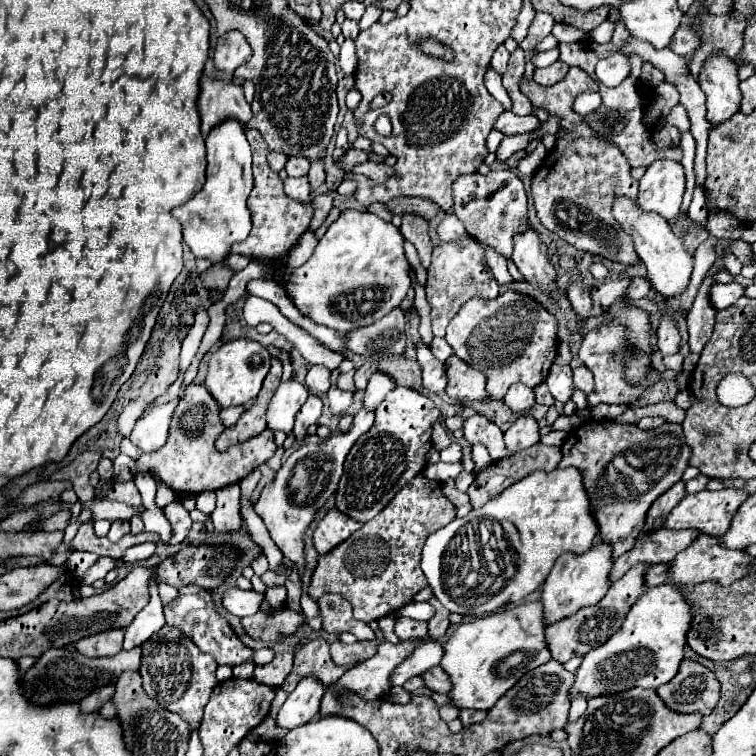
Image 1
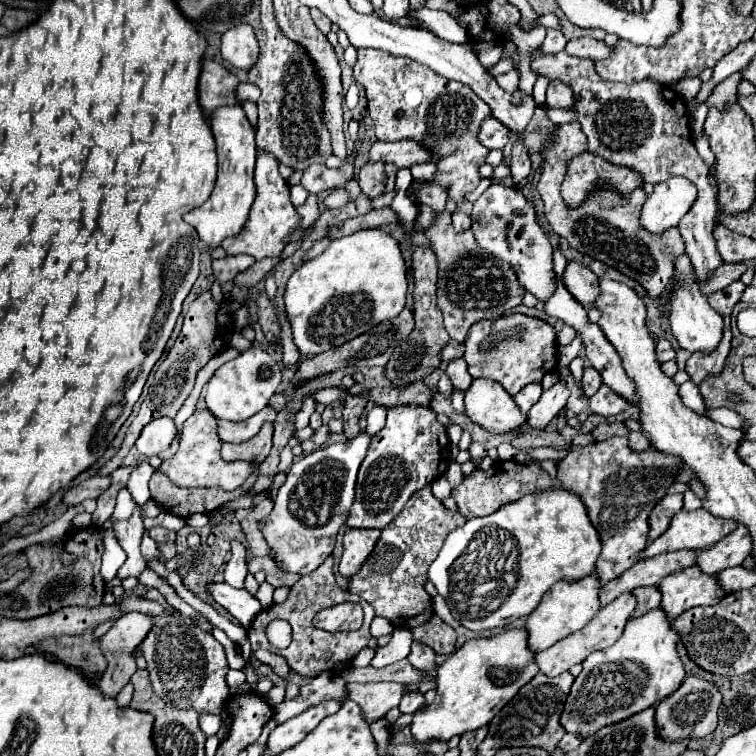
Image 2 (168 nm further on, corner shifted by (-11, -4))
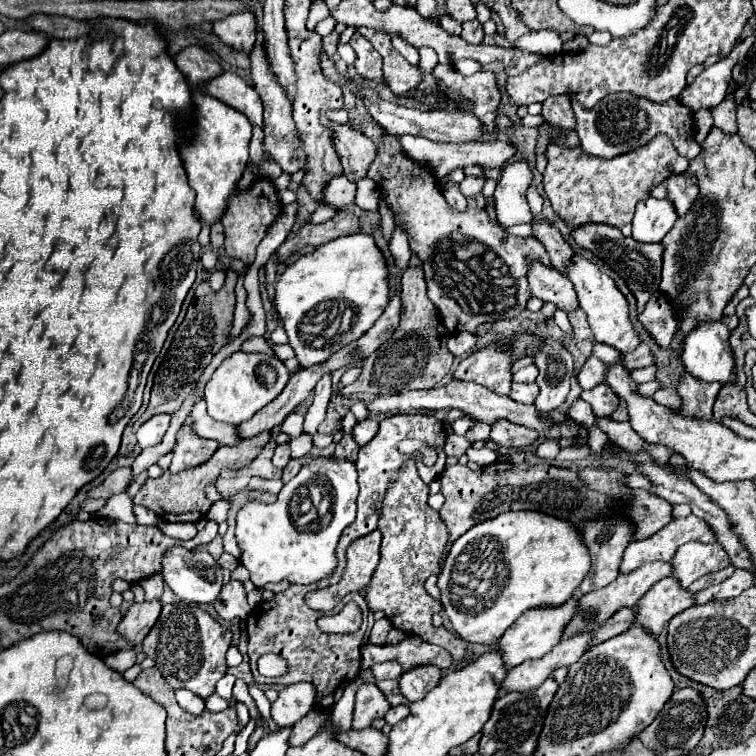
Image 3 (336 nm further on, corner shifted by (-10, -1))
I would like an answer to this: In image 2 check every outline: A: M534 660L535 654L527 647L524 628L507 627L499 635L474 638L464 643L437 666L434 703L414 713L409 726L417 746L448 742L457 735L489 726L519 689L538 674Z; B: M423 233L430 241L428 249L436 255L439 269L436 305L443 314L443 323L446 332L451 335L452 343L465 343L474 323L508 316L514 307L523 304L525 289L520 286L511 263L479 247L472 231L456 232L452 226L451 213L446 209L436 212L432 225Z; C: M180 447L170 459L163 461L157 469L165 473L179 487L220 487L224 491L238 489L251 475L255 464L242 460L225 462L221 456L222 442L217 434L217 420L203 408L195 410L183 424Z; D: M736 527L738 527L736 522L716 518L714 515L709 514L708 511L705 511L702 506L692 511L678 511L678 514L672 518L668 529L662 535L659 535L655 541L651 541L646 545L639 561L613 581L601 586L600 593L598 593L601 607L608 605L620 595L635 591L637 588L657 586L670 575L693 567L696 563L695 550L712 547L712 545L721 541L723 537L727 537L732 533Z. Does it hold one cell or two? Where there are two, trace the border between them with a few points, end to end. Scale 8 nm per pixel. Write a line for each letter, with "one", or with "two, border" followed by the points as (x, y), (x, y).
A: one
B: one
C: one
D: two, border (694, 550), (674, 550), (655, 554), (648, 558), (641, 558)

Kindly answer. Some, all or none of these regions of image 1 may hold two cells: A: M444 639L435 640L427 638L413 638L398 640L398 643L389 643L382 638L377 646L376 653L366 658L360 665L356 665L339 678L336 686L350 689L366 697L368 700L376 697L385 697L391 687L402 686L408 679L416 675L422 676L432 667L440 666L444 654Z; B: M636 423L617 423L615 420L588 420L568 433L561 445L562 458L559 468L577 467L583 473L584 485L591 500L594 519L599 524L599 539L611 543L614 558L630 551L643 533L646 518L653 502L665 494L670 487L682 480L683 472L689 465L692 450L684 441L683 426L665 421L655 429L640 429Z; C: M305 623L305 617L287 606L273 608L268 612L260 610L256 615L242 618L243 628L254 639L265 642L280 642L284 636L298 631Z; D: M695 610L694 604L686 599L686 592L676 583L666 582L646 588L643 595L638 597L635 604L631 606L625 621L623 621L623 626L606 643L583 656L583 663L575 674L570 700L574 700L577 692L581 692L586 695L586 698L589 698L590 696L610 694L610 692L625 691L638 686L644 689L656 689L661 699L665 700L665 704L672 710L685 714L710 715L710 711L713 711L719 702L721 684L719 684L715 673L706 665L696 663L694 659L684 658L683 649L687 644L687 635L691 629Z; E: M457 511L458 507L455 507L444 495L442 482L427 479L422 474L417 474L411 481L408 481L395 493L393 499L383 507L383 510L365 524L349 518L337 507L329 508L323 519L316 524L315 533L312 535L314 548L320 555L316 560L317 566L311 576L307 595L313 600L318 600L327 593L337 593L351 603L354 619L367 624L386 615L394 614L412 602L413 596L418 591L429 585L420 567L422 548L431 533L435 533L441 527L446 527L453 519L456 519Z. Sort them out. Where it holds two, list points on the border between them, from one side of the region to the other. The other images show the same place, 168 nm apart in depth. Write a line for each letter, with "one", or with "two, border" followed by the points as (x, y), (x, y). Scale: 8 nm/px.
A: two, border (425, 639), (390, 674), (389, 683), (392, 686)
B: one
C: one
D: two, border (683, 657), (676, 673), (656, 689)
E: two, border (362, 525), (339, 544), (320, 554)

